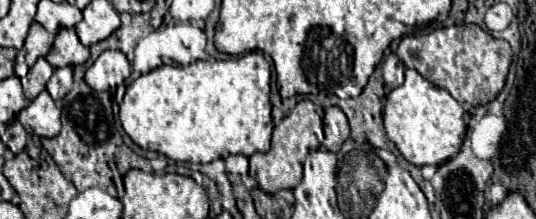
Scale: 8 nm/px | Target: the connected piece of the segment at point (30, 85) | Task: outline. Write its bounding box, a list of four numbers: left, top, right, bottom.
[20,57,53,99]

